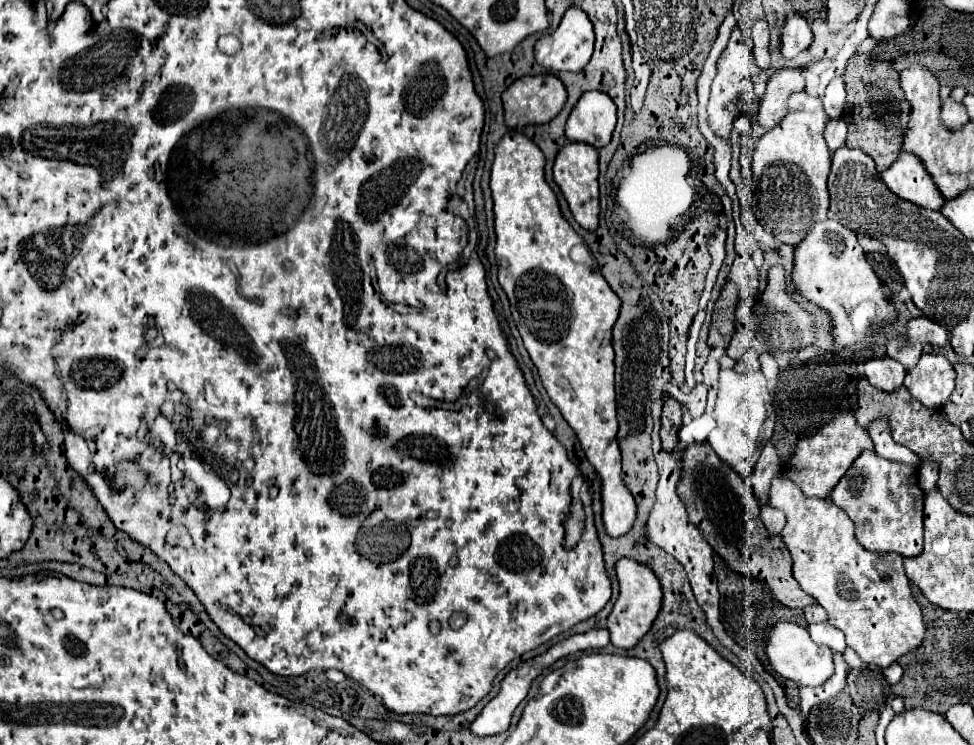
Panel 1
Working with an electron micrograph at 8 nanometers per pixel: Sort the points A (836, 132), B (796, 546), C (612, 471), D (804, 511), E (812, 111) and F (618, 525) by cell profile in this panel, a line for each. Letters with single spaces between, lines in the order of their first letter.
A
B D
C F
E

